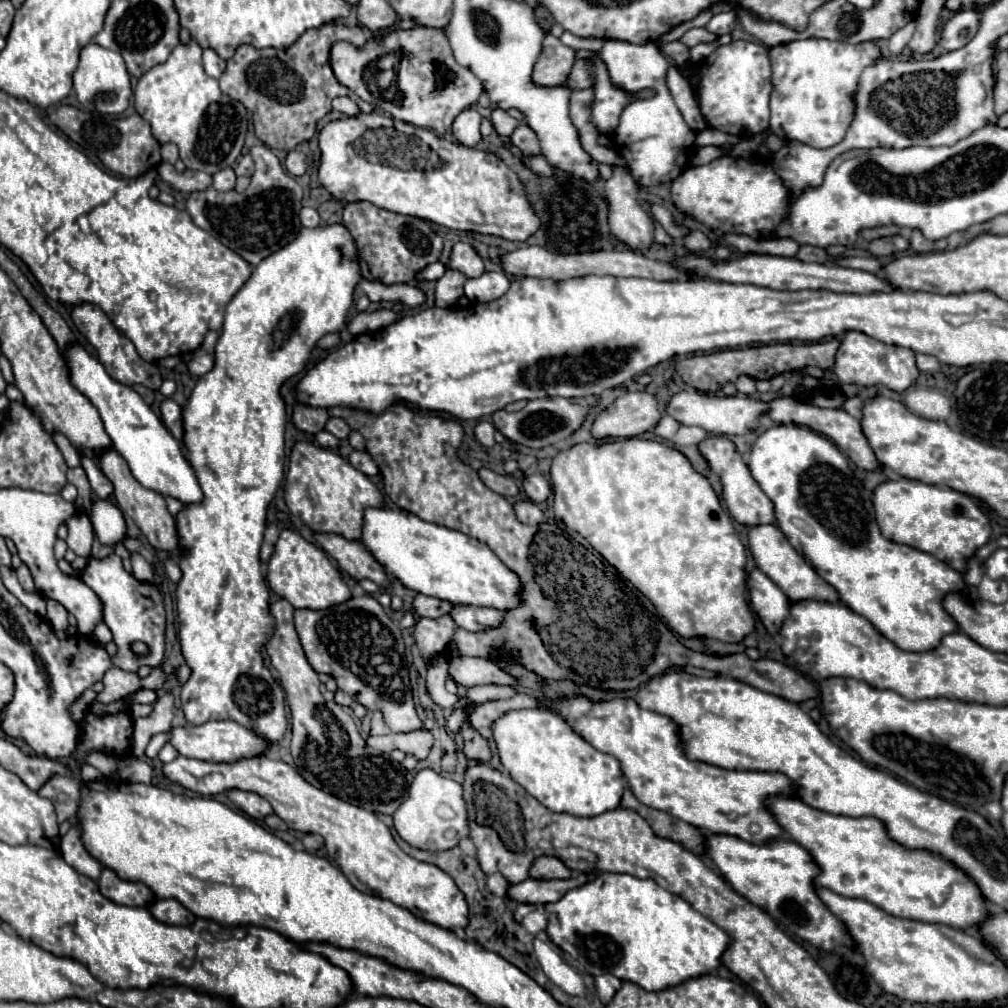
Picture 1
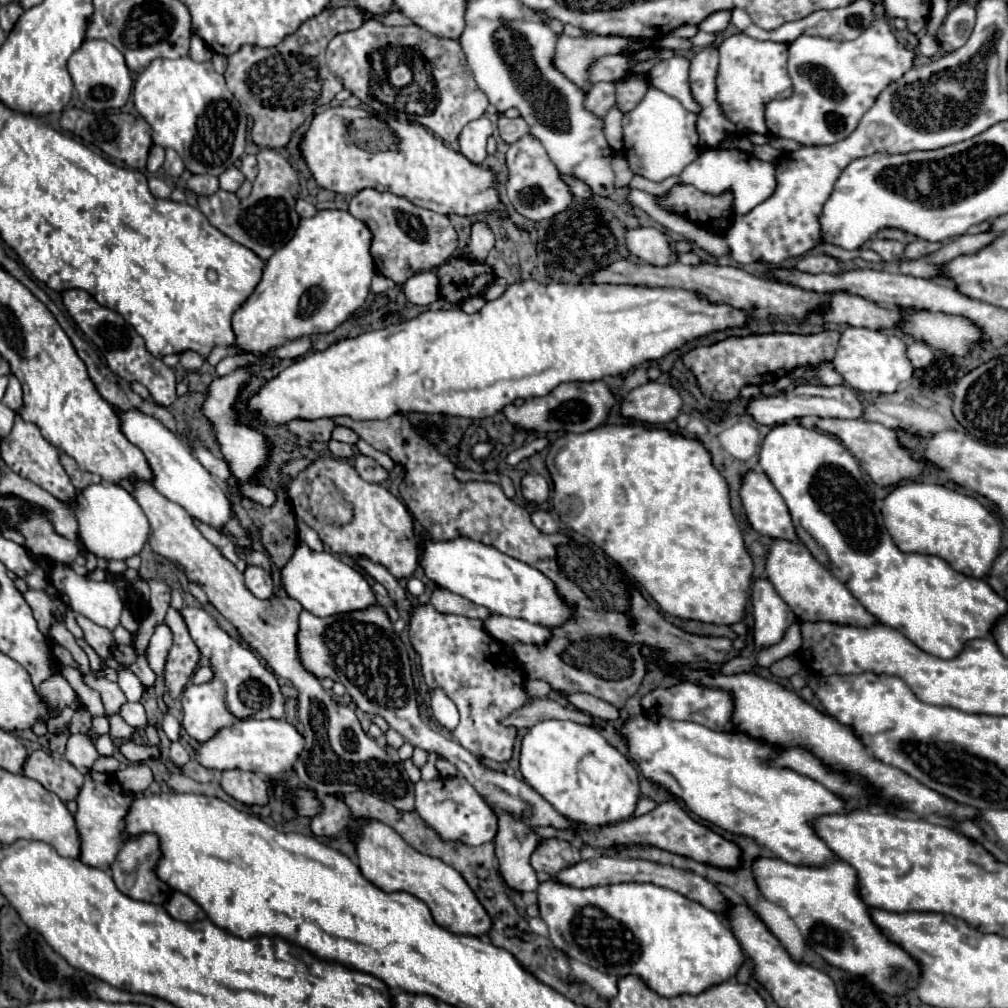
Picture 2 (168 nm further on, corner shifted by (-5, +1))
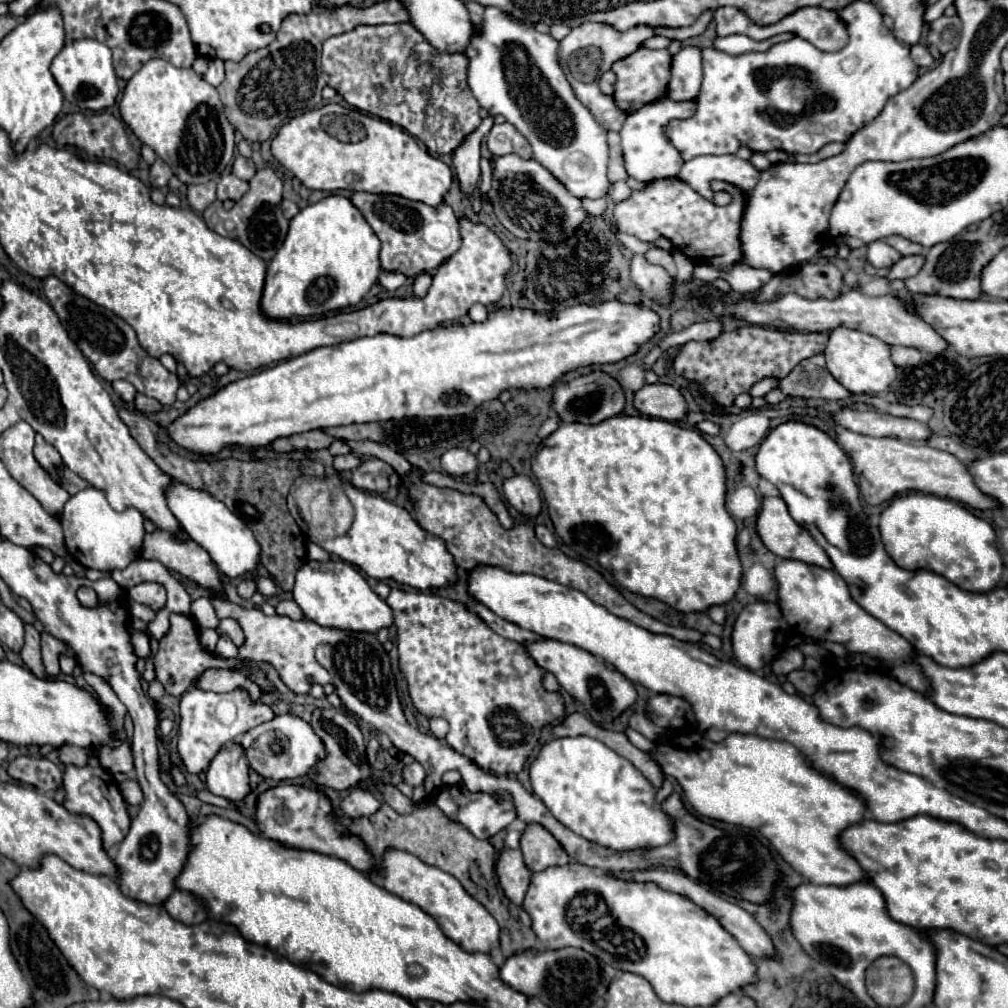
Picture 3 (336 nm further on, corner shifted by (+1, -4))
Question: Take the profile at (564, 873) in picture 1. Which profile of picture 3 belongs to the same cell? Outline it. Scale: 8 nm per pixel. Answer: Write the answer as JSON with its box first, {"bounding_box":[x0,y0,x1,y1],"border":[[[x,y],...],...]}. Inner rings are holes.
{"bounding_box":[520,825,570,873],"border":[[[528,825],[524,829],[520,839],[520,849],[524,853],[526,867],[534,873],[544,871],[548,867],[570,863],[568,853],[542,825]]]}

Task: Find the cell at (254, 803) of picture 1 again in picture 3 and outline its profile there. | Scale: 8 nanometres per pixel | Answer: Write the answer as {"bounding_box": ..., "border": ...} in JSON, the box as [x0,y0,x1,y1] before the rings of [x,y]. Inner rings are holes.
{"bounding_box":[206,745,250,801],"border":[[[226,745],[216,753],[208,771],[206,787],[214,795],[226,797],[230,801],[242,801],[250,793],[248,763],[240,745]]]}

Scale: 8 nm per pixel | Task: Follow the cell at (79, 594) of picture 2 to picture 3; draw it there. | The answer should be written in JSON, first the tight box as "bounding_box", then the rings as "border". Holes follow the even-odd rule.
{"bounding_box":[76,587,100,609],"border":[[[80,587],[76,591],[76,597],[78,597],[78,601],[80,601],[82,607],[88,607],[90,609],[90,607],[98,607],[100,605],[100,599],[98,599],[96,591],[90,589],[90,587]]]}

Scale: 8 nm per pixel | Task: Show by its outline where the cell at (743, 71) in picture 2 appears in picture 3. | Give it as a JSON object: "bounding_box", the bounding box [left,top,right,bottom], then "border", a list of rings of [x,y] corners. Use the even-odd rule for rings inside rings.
{"bounding_box":[714,33,792,55],"border":[[[784,33],[784,35],[776,35],[768,41],[752,41],[750,37],[744,35],[728,35],[728,37],[718,37],[714,41],[714,49],[724,51],[728,55],[742,55],[742,53],[750,53],[750,51],[768,51],[772,45],[782,43],[792,39],[792,33]]]}

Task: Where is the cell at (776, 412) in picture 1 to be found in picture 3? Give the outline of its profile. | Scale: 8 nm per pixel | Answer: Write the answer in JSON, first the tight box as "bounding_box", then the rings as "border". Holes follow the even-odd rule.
{"bounding_box":[836,429,996,509],"border":[[[838,429],[836,441],[850,457],[860,493],[870,505],[884,503],[904,491],[920,491],[920,493],[932,493],[938,497],[948,497],[974,509],[996,507],[996,501],[992,501],[992,497],[984,497],[984,493],[976,489],[972,477],[966,471],[966,465],[946,451],[940,451],[922,443],[914,443],[914,441],[904,441],[898,437],[864,437],[848,429]]]}

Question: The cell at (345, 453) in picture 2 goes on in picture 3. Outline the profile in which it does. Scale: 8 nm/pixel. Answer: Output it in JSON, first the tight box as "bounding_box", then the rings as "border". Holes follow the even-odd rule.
{"bounding_box":[334,453,360,471],"border":[[[354,453],[336,455],[336,457],[334,457],[334,469],[336,469],[336,471],[352,471],[358,463],[360,463],[360,459],[358,459]]]}

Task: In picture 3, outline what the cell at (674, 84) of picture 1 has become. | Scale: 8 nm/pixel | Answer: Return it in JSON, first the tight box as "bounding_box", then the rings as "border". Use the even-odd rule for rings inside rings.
{"bounding_box":[666,47,702,101],"border":[[[684,47],[678,55],[672,57],[666,97],[672,101],[694,101],[700,93],[700,83],[702,83],[700,49]]]}

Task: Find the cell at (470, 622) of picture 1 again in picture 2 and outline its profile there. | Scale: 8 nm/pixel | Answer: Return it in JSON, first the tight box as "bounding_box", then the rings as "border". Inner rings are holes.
{"bounding_box":[484,614,550,646],"border":[[[492,614],[488,620],[484,620],[484,628],[500,642],[504,644],[534,644],[542,646],[546,640],[550,640],[550,630],[538,624],[530,624],[520,618],[508,618],[500,614]]]}

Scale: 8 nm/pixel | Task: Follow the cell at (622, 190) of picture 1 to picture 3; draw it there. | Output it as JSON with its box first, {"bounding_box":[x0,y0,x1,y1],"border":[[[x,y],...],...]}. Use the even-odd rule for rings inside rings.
{"bounding_box":[630,253,672,303],"border":[[[642,253],[632,255],[630,273],[638,289],[642,289],[648,297],[660,303],[668,303],[672,297],[672,277],[664,267],[652,265]]]}

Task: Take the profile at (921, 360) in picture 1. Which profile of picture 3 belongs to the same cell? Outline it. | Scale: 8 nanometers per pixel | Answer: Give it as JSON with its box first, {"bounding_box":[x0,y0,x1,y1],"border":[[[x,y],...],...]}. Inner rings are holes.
{"bounding_box":[890,347,922,367],"border":[[[892,347],[890,351],[892,351],[892,361],[896,363],[896,367],[914,367],[922,359],[922,353],[912,347]]]}

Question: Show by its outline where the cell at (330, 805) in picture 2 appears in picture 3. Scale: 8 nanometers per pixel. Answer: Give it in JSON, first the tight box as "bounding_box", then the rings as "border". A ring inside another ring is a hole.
{"bounding_box":[340,789,380,819],"border":[[[352,789],[350,795],[346,799],[342,799],[342,803],[340,803],[340,811],[350,819],[362,817],[362,815],[372,815],[372,813],[376,813],[378,807],[380,807],[380,801],[364,789]]]}

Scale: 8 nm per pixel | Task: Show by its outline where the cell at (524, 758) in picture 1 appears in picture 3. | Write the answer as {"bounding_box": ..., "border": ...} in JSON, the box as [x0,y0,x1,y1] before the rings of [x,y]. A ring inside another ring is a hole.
{"bounding_box":[528,735,672,849],"border":[[[586,735],[552,739],[530,763],[528,775],[534,795],[542,799],[550,813],[562,825],[588,841],[608,845],[610,849],[648,849],[656,845],[666,845],[672,839],[672,821],[668,821],[668,817],[664,817],[660,809],[654,809],[656,789],[652,787],[652,783],[630,761],[624,761],[624,757],[616,755],[602,741]]]}

